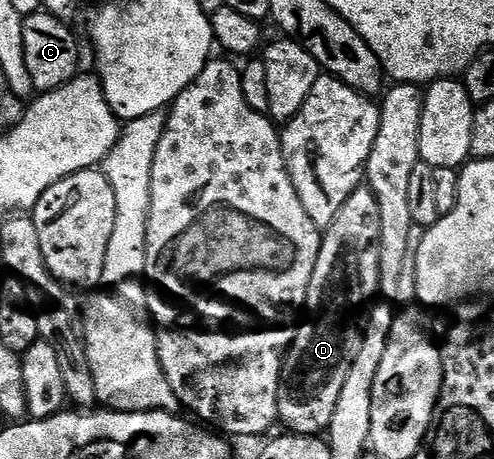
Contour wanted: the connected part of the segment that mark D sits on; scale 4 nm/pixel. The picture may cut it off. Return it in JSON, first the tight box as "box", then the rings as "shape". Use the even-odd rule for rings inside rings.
{"box":[278,186,380,436],"shape":[[[361,186],[352,191],[346,202],[342,202],[342,210],[334,214],[334,222],[323,229],[318,262],[314,262],[314,274],[310,278],[308,297],[304,299],[308,317],[305,320],[303,317],[302,323],[297,327],[296,337],[292,339],[292,344],[284,357],[284,366],[280,370],[278,420],[281,425],[284,423],[288,427],[285,429],[289,433],[297,436],[320,436],[327,433],[330,418],[334,418],[334,406],[338,406],[342,386],[346,383],[346,374],[350,374],[350,366],[354,358],[358,358],[358,350],[362,350],[366,305],[375,301],[380,292],[379,253],[378,202],[367,186]]]}

